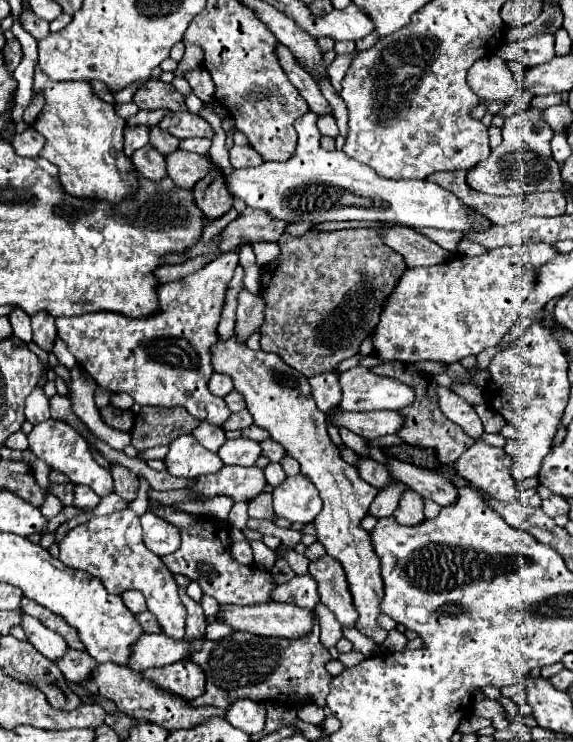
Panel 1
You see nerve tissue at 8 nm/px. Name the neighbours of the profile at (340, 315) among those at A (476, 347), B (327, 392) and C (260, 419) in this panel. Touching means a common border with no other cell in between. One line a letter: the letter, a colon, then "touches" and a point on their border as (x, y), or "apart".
A: touches (386, 300)
B: touches (322, 373)
C: touches (285, 362)

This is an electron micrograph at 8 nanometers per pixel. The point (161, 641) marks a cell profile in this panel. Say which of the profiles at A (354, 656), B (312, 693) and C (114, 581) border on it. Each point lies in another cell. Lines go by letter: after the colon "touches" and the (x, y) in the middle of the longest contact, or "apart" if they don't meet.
A: apart
B: touches (195, 648)
C: touches (171, 638)

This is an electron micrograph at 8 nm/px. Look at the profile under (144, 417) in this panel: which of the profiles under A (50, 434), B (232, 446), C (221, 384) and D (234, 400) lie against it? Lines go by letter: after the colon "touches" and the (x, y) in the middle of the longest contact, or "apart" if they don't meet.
A: apart
B: apart
C: apart
D: apart

